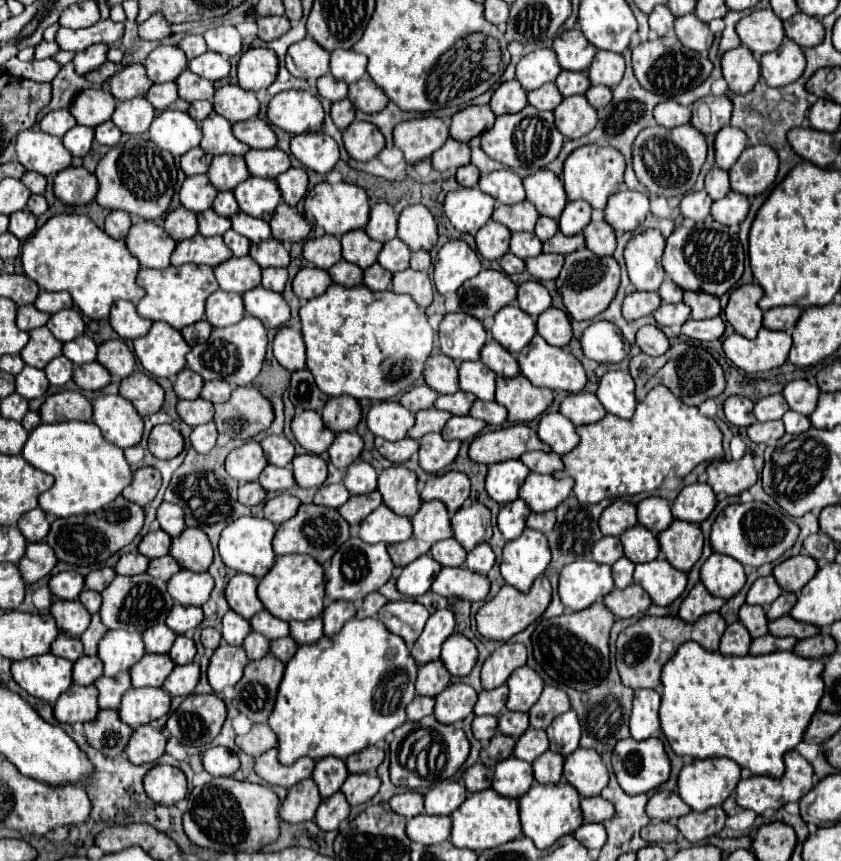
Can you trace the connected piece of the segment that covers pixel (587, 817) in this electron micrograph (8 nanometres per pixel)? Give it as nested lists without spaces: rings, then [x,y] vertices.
[[[588,797],[582,799],[582,815],[586,823],[602,823],[614,815],[614,807],[602,797]]]

